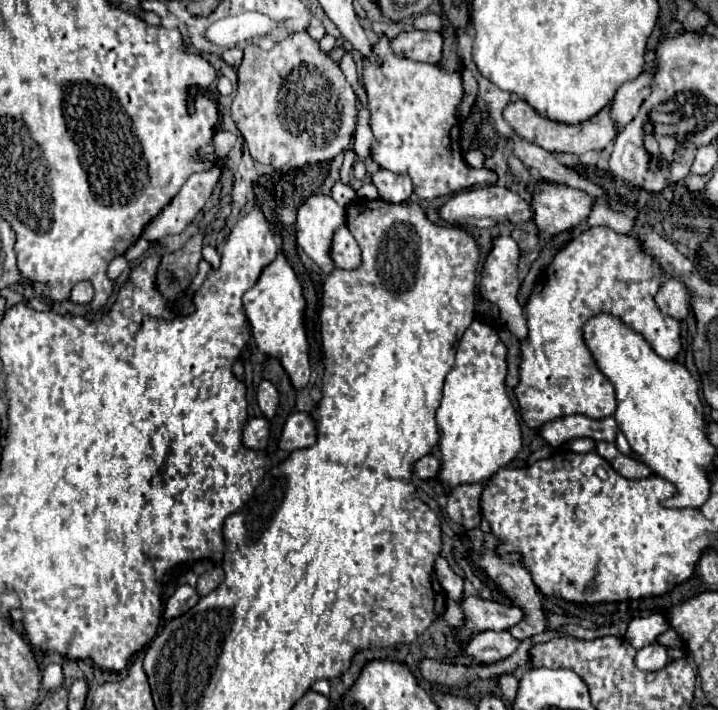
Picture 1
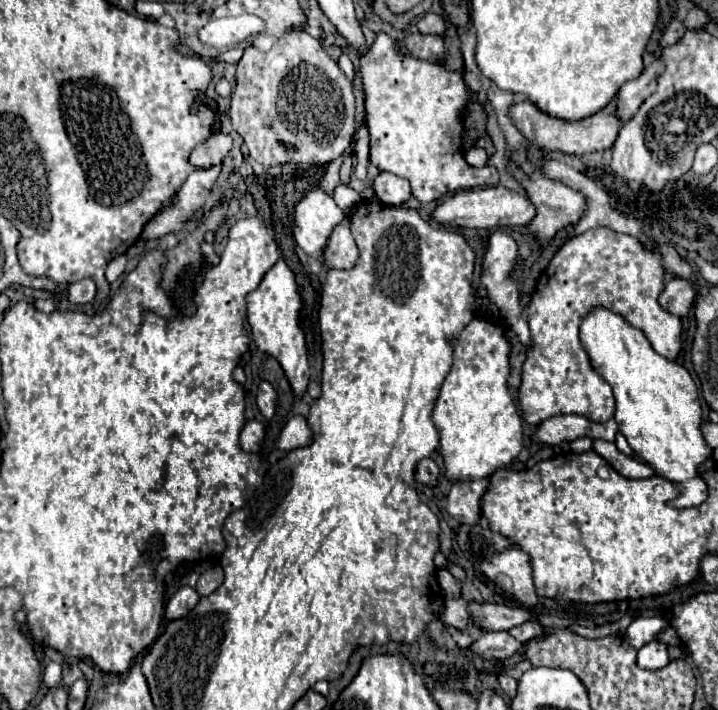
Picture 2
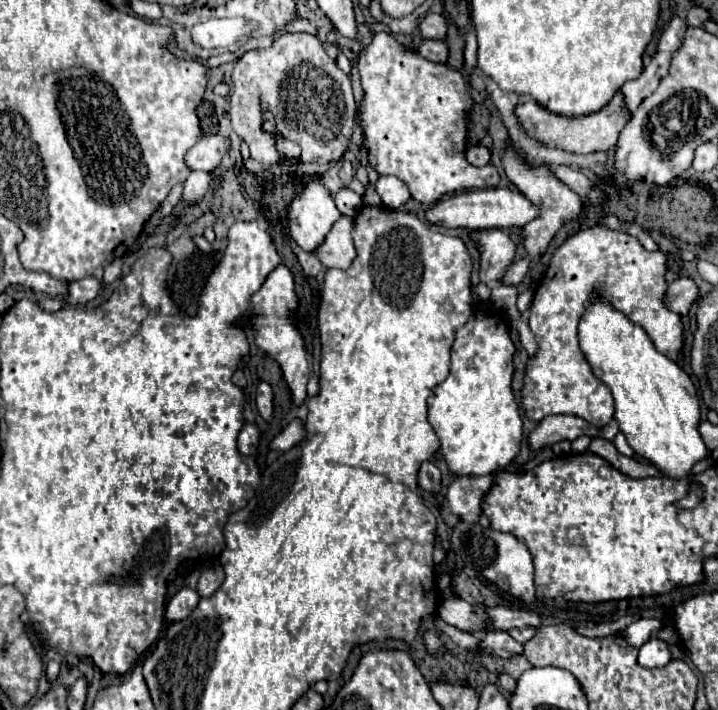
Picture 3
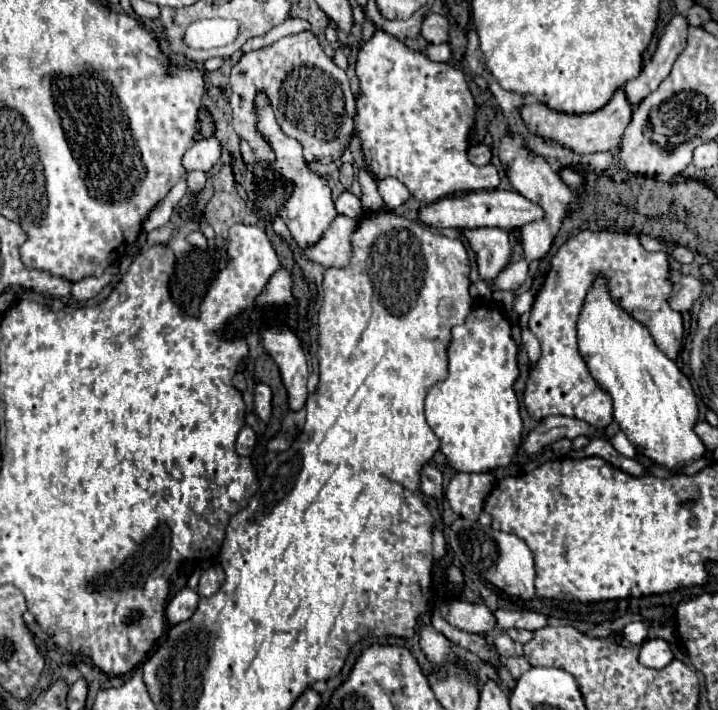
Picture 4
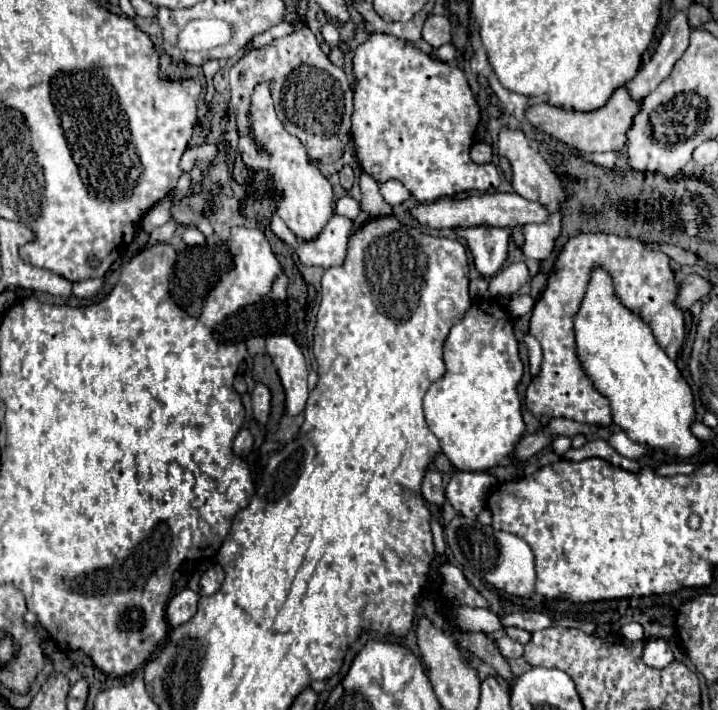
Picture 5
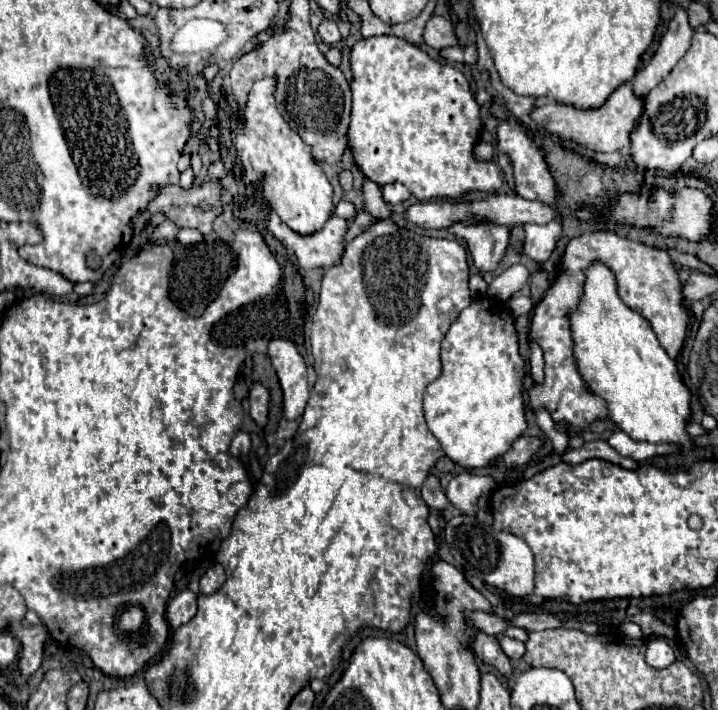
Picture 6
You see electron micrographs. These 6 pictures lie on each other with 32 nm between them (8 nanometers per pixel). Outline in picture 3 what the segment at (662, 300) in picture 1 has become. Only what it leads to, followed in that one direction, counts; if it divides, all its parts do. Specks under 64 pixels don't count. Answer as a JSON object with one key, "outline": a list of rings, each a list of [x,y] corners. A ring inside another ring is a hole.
{"outline":[[[678,278],[668,284],[668,290],[664,294],[664,304],[668,310],[684,316],[688,314],[694,300],[700,296],[700,290],[692,278]]]}

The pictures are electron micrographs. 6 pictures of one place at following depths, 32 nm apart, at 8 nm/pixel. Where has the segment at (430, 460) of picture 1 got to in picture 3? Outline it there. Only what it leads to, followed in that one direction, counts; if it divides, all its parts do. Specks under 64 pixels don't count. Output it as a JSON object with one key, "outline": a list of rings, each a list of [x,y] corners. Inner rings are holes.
{"outline":[[[426,460],[426,462],[420,464],[418,484],[420,484],[424,490],[430,490],[430,492],[438,492],[438,490],[440,490],[440,470],[436,468],[434,462]]]}

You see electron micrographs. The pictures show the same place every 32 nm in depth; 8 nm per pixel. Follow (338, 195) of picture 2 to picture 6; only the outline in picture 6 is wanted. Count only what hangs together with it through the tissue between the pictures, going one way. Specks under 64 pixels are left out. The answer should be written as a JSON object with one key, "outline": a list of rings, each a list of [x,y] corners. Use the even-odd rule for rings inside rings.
{"outline":[[[340,200],[340,202],[336,204],[334,214],[340,216],[340,218],[354,218],[354,216],[356,216],[356,206],[354,206],[352,202],[348,202],[348,200]]]}

